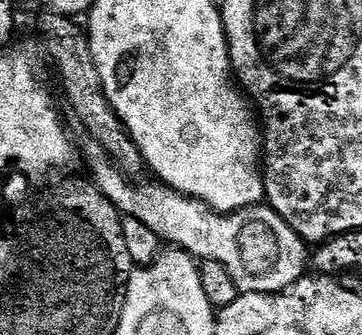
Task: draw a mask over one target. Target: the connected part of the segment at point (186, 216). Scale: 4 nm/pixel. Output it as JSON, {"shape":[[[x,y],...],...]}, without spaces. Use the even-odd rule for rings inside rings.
{"shape":[[[88,144],[83,154],[91,165],[93,181],[99,191],[118,208],[120,215],[135,217],[138,222],[145,224],[160,240],[167,244],[174,244],[178,249],[187,251],[192,258],[203,262],[216,262],[221,264],[233,276],[237,288],[249,294],[275,294],[278,290],[292,286],[294,282],[304,277],[306,266],[309,266],[308,243],[300,236],[286,220],[270,205],[256,204],[246,206],[244,210],[235,210],[231,214],[220,214],[196,198],[189,198],[186,194],[177,192],[171,186],[160,182],[130,186],[128,175],[124,174],[118,166],[114,165],[102,147]]]}

